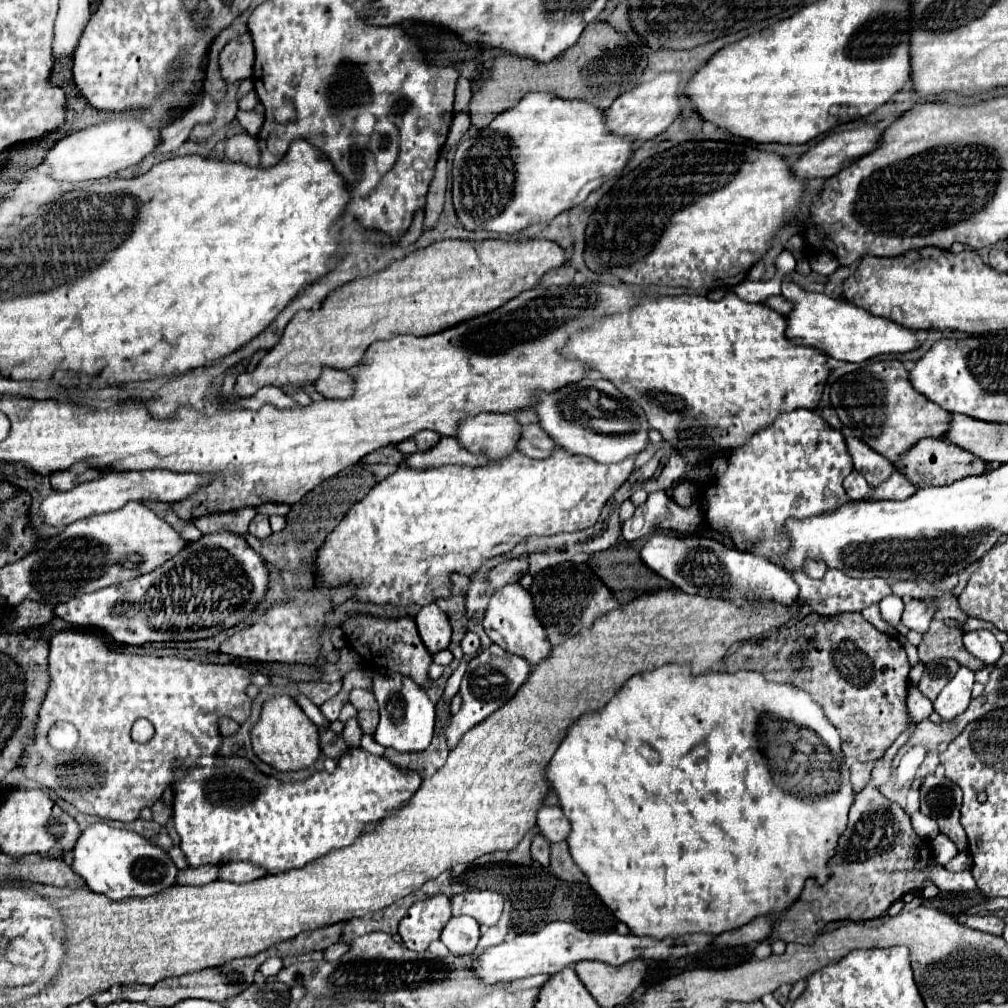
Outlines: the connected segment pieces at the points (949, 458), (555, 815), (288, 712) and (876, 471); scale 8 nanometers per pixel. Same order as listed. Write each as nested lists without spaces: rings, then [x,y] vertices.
[[[922,439],[918,441],[902,459],[896,463],[898,471],[902,471],[916,487],[932,487],[932,485],[952,485],[958,479],[980,475],[988,471],[988,463],[962,447],[946,441],[946,439]]]
[[[542,807],[538,811],[538,829],[550,843],[566,841],[570,835],[570,821],[560,807]]]
[[[276,695],[262,707],[260,721],[252,729],[252,747],[254,753],[276,771],[290,773],[308,769],[320,755],[318,727],[306,717],[306,713],[298,707],[296,701],[286,695]]]
[[[846,437],[846,445],[854,459],[854,469],[862,473],[870,485],[876,487],[894,473],[894,465],[886,457],[872,451],[868,445],[858,441],[856,437]]]

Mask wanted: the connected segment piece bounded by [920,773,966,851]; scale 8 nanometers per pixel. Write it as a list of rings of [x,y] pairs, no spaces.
[[[934,773],[924,777],[924,783],[920,787],[922,789],[920,811],[924,815],[930,813],[930,817],[938,821],[940,831],[956,843],[958,851],[964,851],[966,849],[966,833],[960,825],[962,797],[960,797],[960,793],[936,793],[938,785],[934,785],[932,781],[934,781]]]

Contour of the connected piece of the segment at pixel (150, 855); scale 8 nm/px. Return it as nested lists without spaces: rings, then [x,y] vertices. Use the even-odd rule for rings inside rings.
[[[94,823],[82,831],[72,853],[72,869],[86,881],[88,889],[102,893],[112,901],[122,901],[128,897],[148,897],[176,885],[178,867],[172,863],[168,853],[128,829]]]

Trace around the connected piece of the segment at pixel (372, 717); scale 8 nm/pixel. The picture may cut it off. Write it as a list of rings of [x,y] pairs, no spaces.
[[[358,711],[358,725],[362,733],[374,733],[378,725],[378,711]]]

